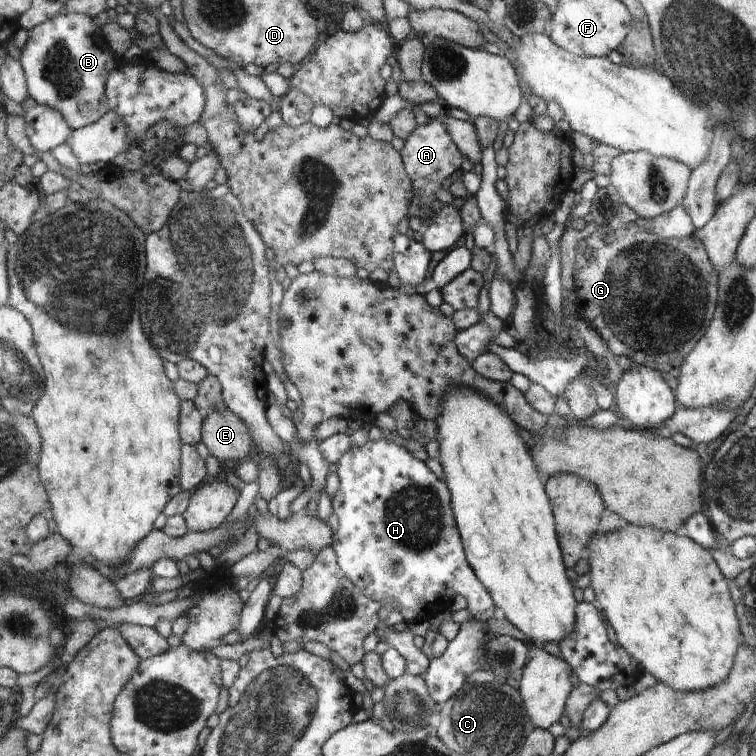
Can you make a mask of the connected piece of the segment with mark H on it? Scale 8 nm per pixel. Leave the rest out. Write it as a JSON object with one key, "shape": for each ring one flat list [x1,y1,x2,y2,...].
{"shape":[[383,436,376,442,368,440,363,446,344,453,337,462,336,473,340,488,331,498,331,505,338,516,338,528,334,531,332,547,342,572,362,594,378,602,387,599,397,604,381,608,381,626,429,621,442,610,442,604,454,596,462,596,466,600,475,620,487,621,498,615,492,594,482,584,465,555,460,529,450,508,448,485,438,480,424,462,416,460,403,444,390,442]]}

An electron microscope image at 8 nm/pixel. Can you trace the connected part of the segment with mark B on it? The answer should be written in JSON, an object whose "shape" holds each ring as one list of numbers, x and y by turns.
{"shape":[[68,12,48,20,38,28,30,30,29,33,30,37,26,45,21,49,21,60,26,71,30,94,40,105,52,106,65,113,66,120,69,120,76,130,97,123,112,111,109,80,110,76,117,71,119,61,116,56,113,58,114,52,106,43,102,27,96,24,94,16,86,12]]}

